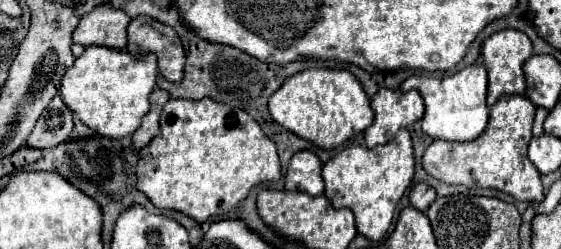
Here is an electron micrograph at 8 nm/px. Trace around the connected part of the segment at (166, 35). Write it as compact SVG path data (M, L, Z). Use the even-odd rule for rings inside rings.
M134 17L128 25L128 47L130 53L156 53L158 69L168 81L180 81L186 65L186 51L182 47L180 35L152 19L152 17Z

